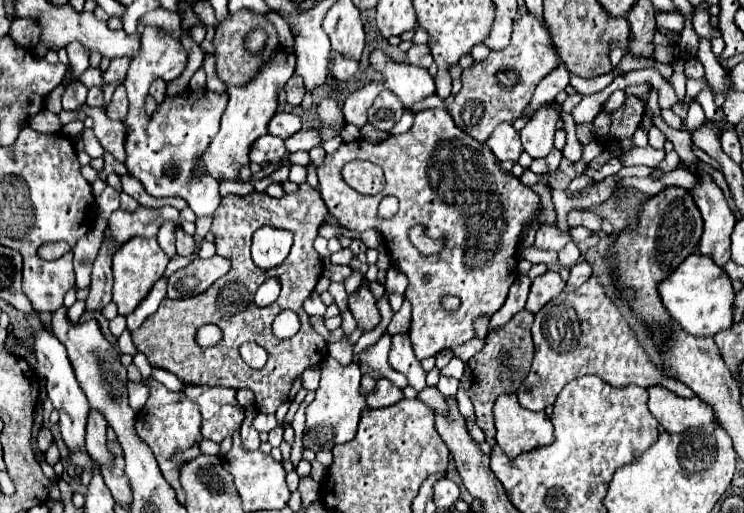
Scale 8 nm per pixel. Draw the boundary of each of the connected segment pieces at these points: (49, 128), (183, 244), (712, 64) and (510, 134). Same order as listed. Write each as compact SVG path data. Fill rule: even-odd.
M46 108L40 110L38 116L28 122L28 126L32 126L36 132L50 132L50 134L58 134L60 128L62 128L58 116L52 114L52 112L46 110Z
M178 228L178 232L176 232L176 254L190 256L192 252L194 252L194 238L184 234L182 228Z
M700 38L700 48L698 48L696 58L702 62L706 70L706 80L712 86L714 94L724 94L726 92L726 70L716 62L716 56L712 54L708 38Z
M500 124L500 128L496 128L496 132L488 138L488 146L498 160L518 162L520 154L524 152L520 136L512 128L512 124Z

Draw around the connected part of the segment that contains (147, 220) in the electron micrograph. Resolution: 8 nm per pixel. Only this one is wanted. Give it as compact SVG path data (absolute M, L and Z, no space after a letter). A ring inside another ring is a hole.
M138 206L134 212L116 210L108 220L108 234L116 244L114 250L118 250L124 242L128 242L134 236L156 236L158 228L166 220L178 220L178 218L180 212L172 206L164 206L158 210Z

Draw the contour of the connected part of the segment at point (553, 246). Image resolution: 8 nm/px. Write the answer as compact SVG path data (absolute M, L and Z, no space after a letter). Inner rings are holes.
M540 224L540 230L536 232L536 248L542 250L560 250L566 246L566 242L570 242L570 236L560 232L556 224Z

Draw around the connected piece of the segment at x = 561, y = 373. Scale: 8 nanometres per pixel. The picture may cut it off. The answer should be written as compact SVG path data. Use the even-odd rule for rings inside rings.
M590 276L590 280L586 280L580 288L566 284L564 290L534 316L532 338L536 354L528 376L522 380L516 392L520 406L526 410L538 412L552 406L562 388L570 380L584 374L600 376L614 388L624 388L630 384L644 388L664 384L664 376L644 352L636 340L636 334L622 318L614 302L606 296L596 276Z

